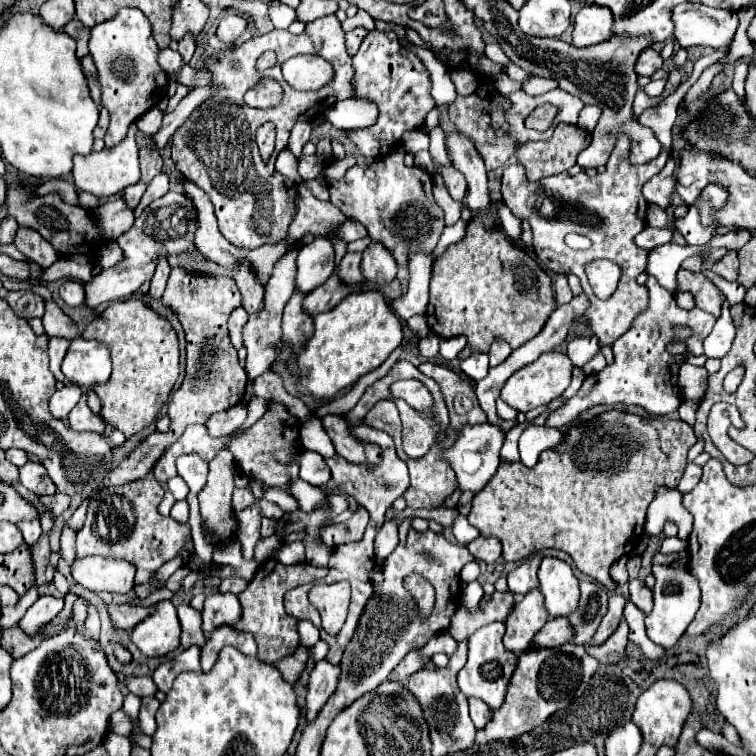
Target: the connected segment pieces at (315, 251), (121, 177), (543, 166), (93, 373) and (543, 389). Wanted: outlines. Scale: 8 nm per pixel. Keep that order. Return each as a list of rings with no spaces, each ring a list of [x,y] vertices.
[[[329,237],[313,239],[309,245],[303,245],[299,249],[295,291],[311,293],[329,279],[333,269],[333,245]]]
[[[131,125],[129,135],[115,147],[111,149],[103,149],[99,153],[89,153],[89,155],[79,155],[73,157],[73,183],[79,191],[87,191],[93,193],[97,197],[111,197],[121,193],[121,189],[125,189],[127,185],[133,185],[135,181],[139,181],[141,171],[139,171],[139,149],[135,143],[135,135],[137,135],[137,127]]]
[[[559,123],[551,139],[539,143],[529,141],[527,145],[521,145],[515,151],[515,157],[521,165],[525,165],[527,177],[531,181],[537,181],[573,167],[577,153],[581,153],[589,145],[589,139],[589,131]]]
[[[77,337],[71,341],[61,371],[87,388],[87,404],[100,416],[101,403],[93,391],[93,383],[103,383],[111,375],[111,353],[107,343],[95,339]]]
[[[561,351],[545,353],[537,361],[525,365],[517,373],[513,373],[513,377],[507,379],[507,383],[501,387],[501,399],[513,409],[527,413],[529,409],[535,409],[537,405],[545,405],[555,397],[559,397],[571,383],[571,371],[573,371],[573,365],[565,353]]]

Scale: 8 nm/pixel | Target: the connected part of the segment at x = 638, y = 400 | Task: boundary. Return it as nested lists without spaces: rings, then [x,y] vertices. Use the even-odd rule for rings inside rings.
[[[651,275],[645,281],[645,287],[649,289],[649,305],[643,313],[639,313],[633,319],[631,329],[613,343],[613,355],[615,355],[613,365],[607,365],[603,371],[595,373],[595,381],[593,381],[593,375],[585,377],[577,395],[571,397],[569,401],[565,401],[563,407],[559,407],[557,411],[553,411],[549,415],[549,419],[545,423],[547,427],[555,427],[555,429],[565,427],[565,425],[573,423],[581,411],[595,407],[599,403],[605,403],[605,405],[641,405],[651,415],[667,415],[667,413],[675,413],[679,409],[681,393],[677,387],[677,371],[679,371],[677,367],[685,359],[683,357],[671,357],[665,349],[665,345],[675,339],[671,327],[673,325],[691,327],[693,335],[685,343],[689,345],[693,355],[703,355],[703,341],[709,335],[709,331],[713,329],[715,317],[711,317],[711,313],[697,309],[697,307],[691,311],[679,309],[675,299],[673,299],[673,293],[667,291],[665,287],[661,287],[657,283],[657,279]]]

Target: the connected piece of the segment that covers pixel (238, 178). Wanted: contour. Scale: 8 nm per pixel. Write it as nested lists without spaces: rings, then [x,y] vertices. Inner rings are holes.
[[[327,15],[327,17],[321,17],[321,19],[315,19],[315,21],[307,23],[305,25],[305,33],[301,33],[301,35],[291,35],[289,31],[273,29],[271,33],[261,35],[261,37],[253,37],[251,41],[245,41],[243,45],[239,45],[239,47],[235,47],[231,51],[219,51],[219,53],[207,57],[205,63],[203,63],[203,69],[211,73],[211,83],[209,85],[215,91],[213,91],[213,97],[207,103],[201,103],[199,109],[195,109],[189,115],[189,119],[175,131],[175,135],[171,139],[171,143],[173,143],[173,153],[171,153],[173,163],[175,163],[177,171],[181,171],[189,181],[199,185],[211,197],[211,203],[215,207],[215,217],[219,221],[219,231],[223,233],[223,237],[231,245],[235,245],[239,249],[257,249],[261,245],[281,241],[281,239],[287,237],[287,227],[289,227],[289,223],[295,217],[295,201],[293,201],[293,197],[295,197],[295,187],[297,185],[275,169],[277,153],[287,147],[291,127],[297,123],[299,115],[305,115],[305,113],[321,115],[325,111],[325,107],[329,109],[333,103],[337,103],[341,99],[355,97],[355,91],[353,91],[355,69],[351,65],[351,57],[345,51],[345,33],[341,29],[341,23],[335,19],[335,15]],[[265,51],[275,51],[277,65],[267,69],[267,71],[259,71],[255,67],[255,61]],[[295,55],[319,55],[327,63],[335,63],[335,81],[331,81],[329,85],[321,87],[319,91],[297,91],[297,89],[293,89],[291,85],[287,85],[287,81],[281,75],[281,63],[285,63],[289,57],[295,57]],[[263,75],[273,77],[277,83],[281,83],[281,87],[283,87],[281,105],[267,107],[267,109],[247,107],[245,101],[243,101],[243,95]],[[267,121],[271,121],[275,125],[277,139],[275,139],[275,151],[273,151],[269,163],[263,165],[259,149],[257,149],[257,143],[255,143],[255,131],[257,131],[257,127],[261,127]]]

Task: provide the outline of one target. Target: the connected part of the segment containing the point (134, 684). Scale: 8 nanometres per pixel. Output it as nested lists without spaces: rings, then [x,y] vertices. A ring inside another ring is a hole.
[[[127,677],[121,681],[131,693],[139,695],[139,697],[147,697],[147,695],[155,695],[157,687],[151,681],[151,677]]]

